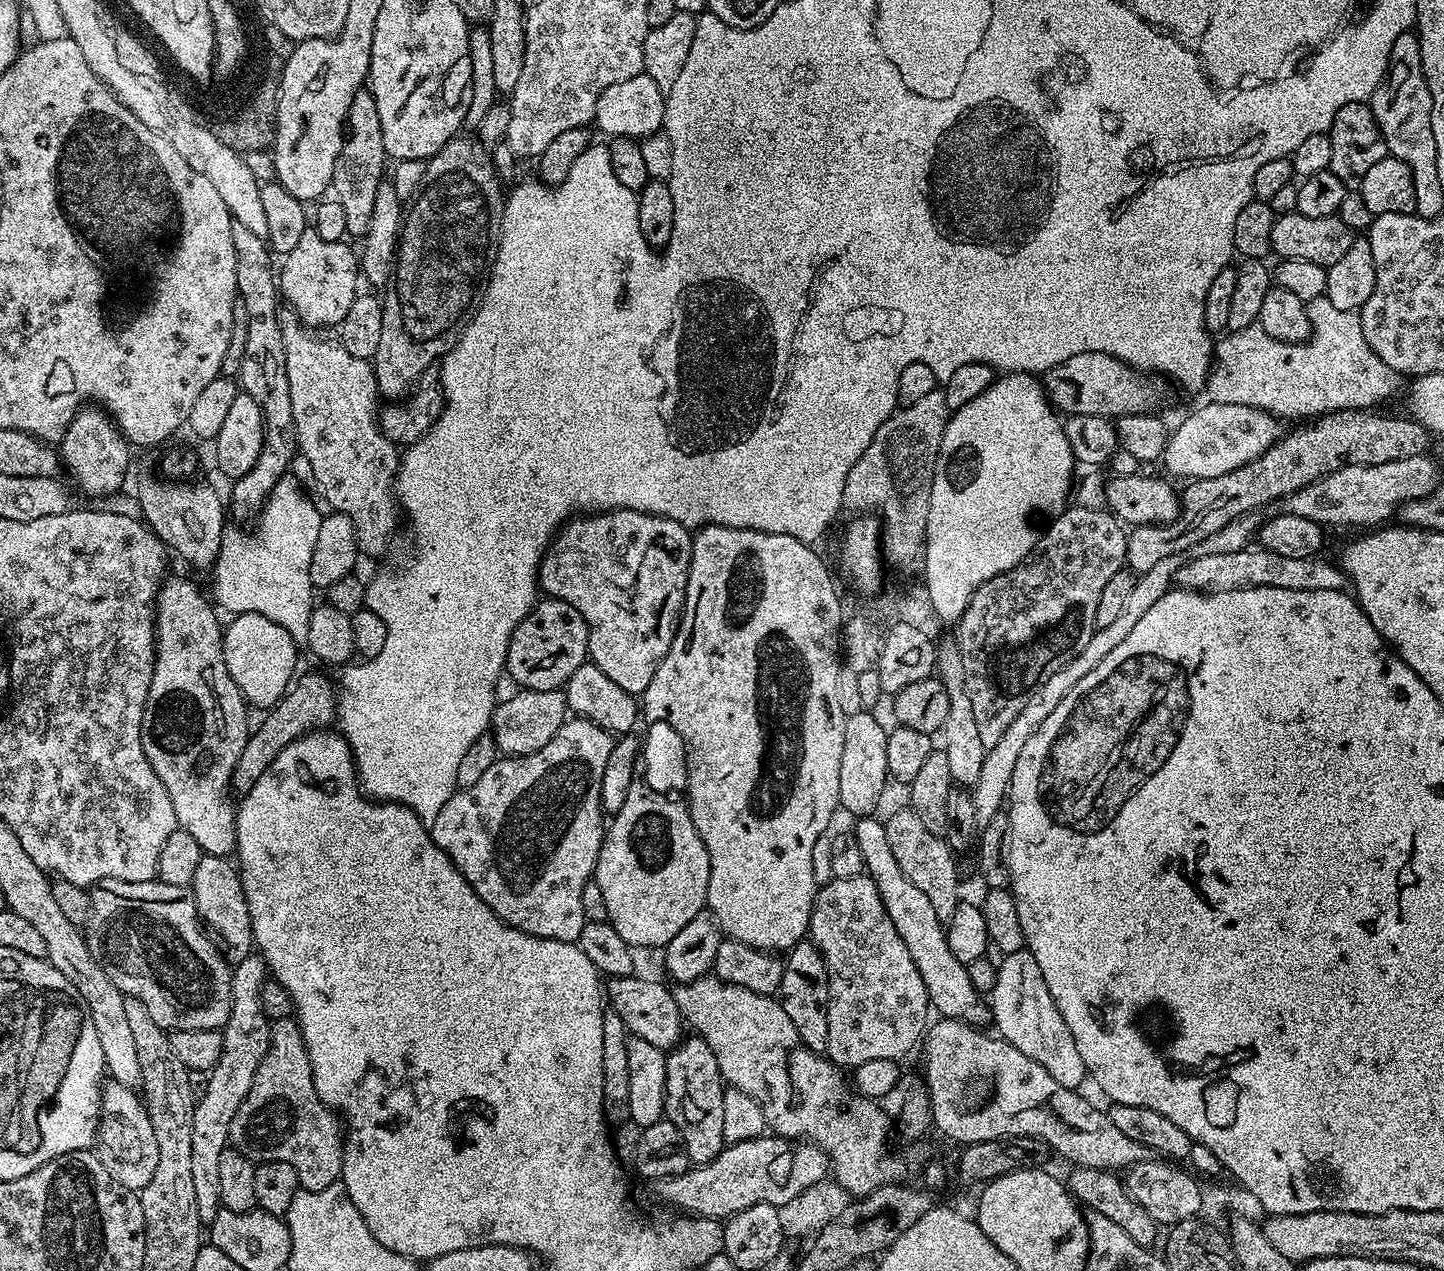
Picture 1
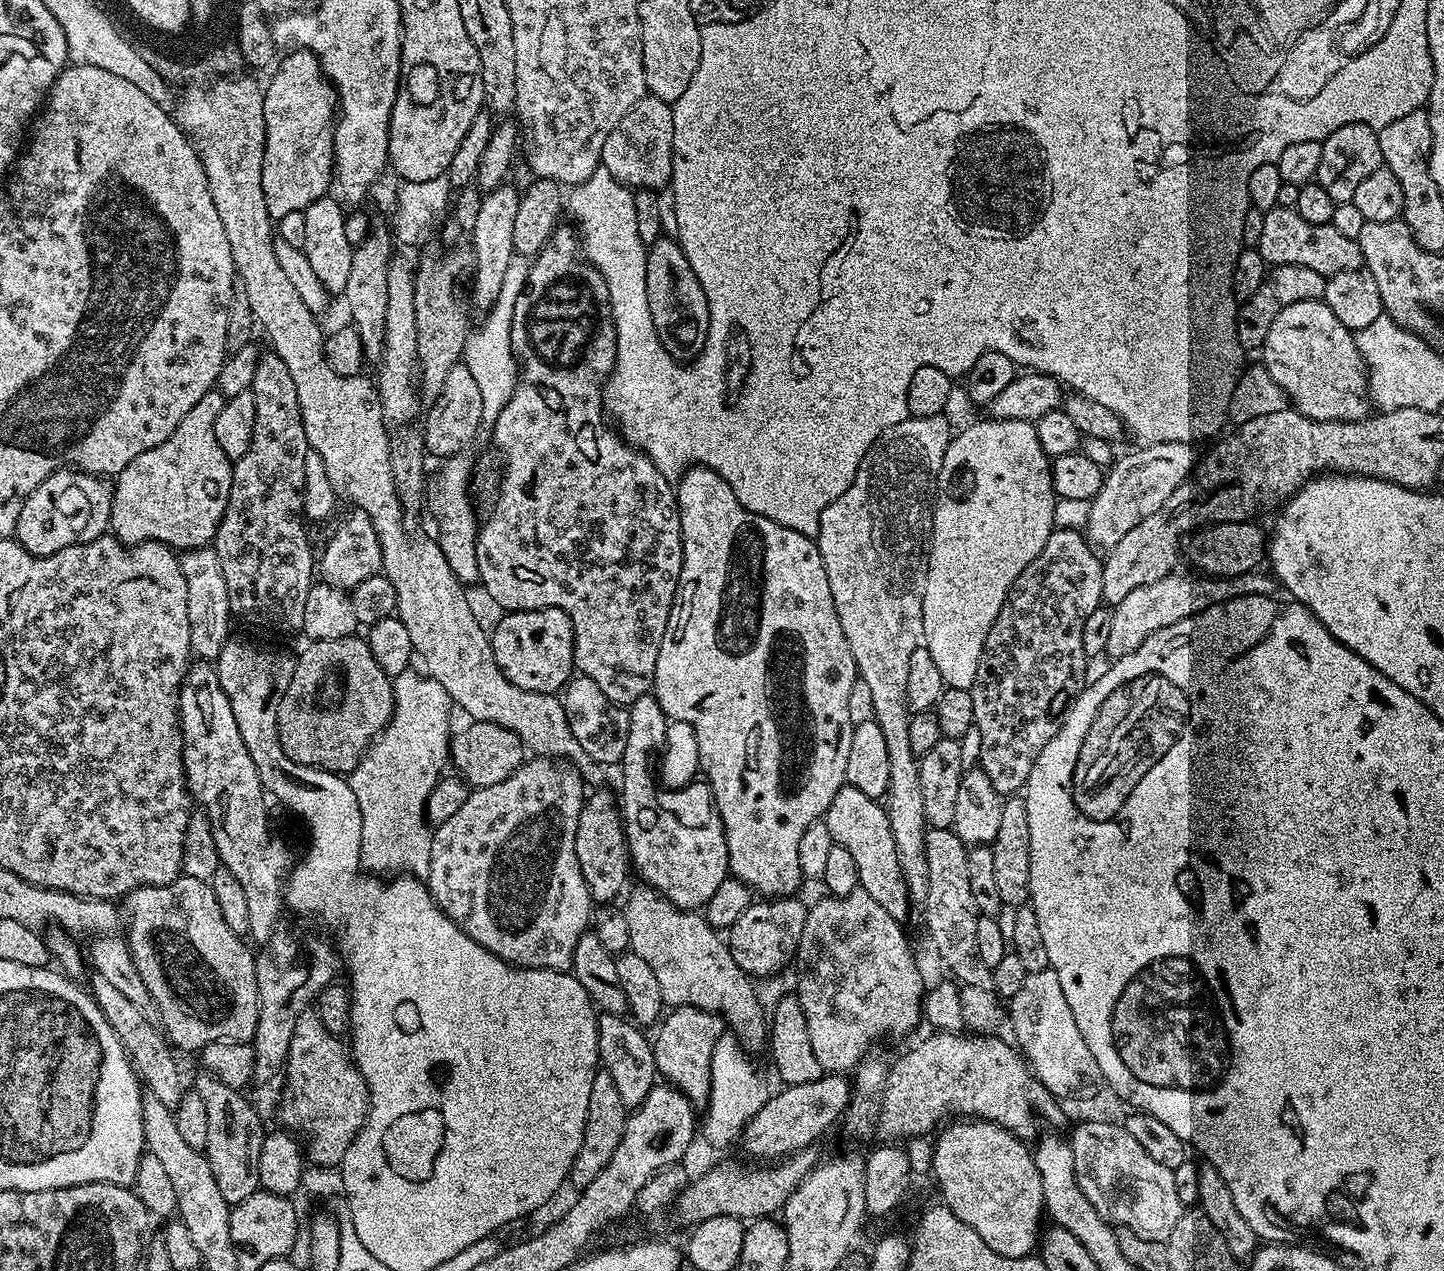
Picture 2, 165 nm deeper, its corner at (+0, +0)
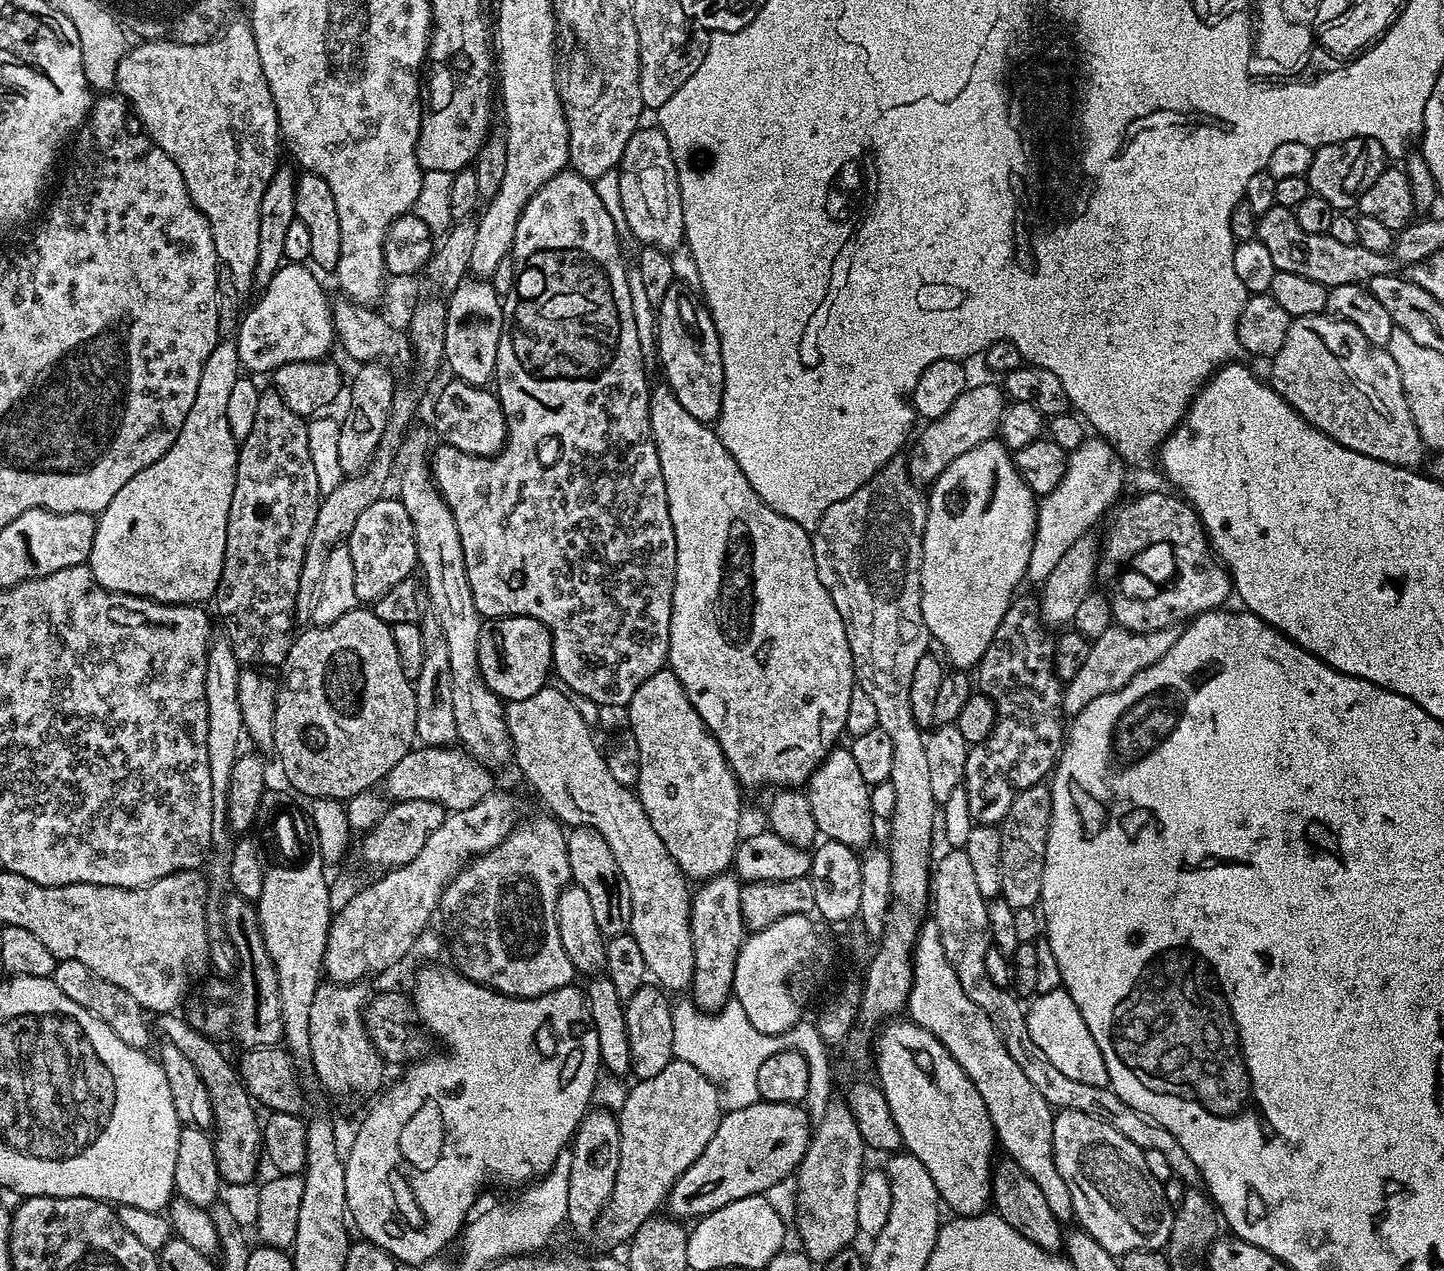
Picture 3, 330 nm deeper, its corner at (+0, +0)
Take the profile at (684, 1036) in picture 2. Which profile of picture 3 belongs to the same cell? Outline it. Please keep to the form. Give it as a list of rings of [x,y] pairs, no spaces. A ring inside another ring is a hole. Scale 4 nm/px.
[[[735,874],[711,876],[703,881],[700,888],[691,893],[692,913],[690,930],[694,942],[694,974],[690,992],[699,1007],[705,1010],[719,1010],[733,999],[732,983],[738,962],[740,947],[746,939],[742,918],[742,881]]]

